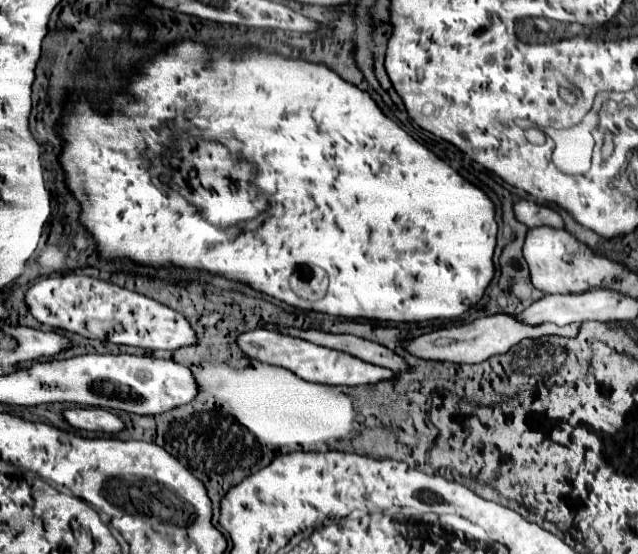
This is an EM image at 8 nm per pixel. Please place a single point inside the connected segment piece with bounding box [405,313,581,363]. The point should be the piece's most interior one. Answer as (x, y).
(488, 336)

